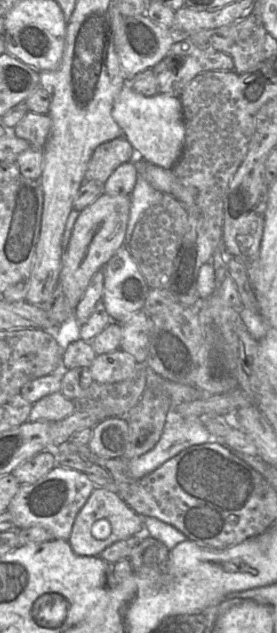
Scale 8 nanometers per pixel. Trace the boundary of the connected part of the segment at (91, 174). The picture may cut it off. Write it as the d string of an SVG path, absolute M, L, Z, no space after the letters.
M123 135L99 145L90 159L85 181L97 181L104 184L113 172L123 163L136 159L137 153Z

